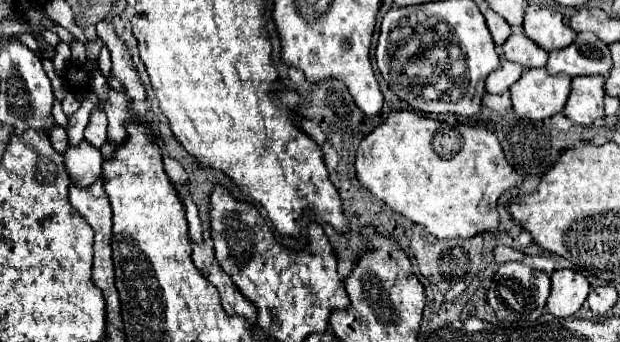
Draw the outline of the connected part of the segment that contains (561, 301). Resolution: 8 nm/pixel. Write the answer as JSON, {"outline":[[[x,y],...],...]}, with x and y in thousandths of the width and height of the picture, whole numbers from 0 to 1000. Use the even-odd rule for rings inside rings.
{"outline":[[[897,787],[887,816],[890,851],[881,880],[884,909],[900,933],[923,927],[948,868],[948,816],[923,787]]]}

